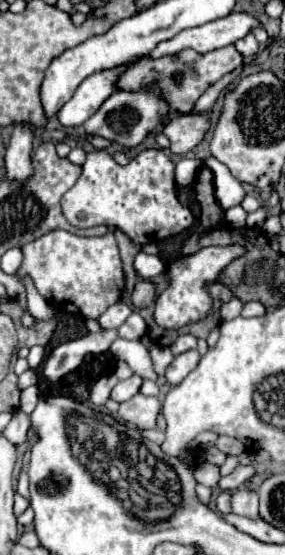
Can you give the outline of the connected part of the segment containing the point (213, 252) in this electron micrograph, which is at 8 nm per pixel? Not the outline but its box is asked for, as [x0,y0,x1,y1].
[154,245,244,329]

